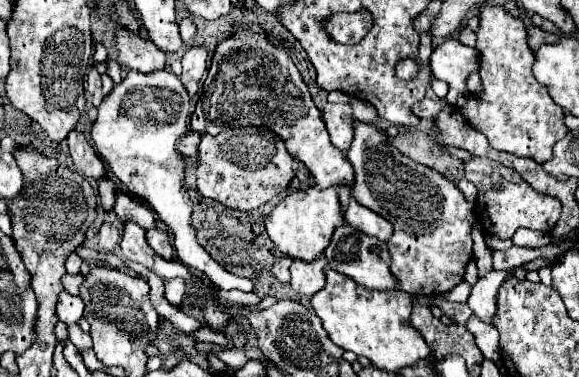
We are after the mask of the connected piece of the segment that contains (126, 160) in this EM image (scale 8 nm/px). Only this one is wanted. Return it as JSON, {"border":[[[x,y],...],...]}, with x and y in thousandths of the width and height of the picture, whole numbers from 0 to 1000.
{"border":[[[226,188],[209,225],[171,279],[168,321],[157,342],[157,369],[171,416],[188,438],[192,459],[240,528],[257,538],[275,581],[299,618],[306,687],[330,714],[347,719],[375,767],[437,772],[437,745],[389,719],[344,645],[330,597],[330,528],[316,491],[316,411],[306,401],[306,374],[323,353],[326,252],[313,210],[292,188],[257,199]]]}

